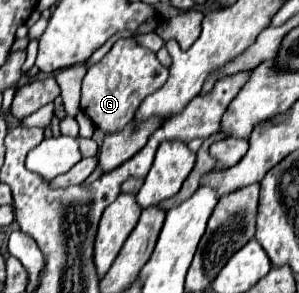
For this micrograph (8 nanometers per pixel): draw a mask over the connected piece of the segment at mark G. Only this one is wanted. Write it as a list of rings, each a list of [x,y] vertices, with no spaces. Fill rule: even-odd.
[[[119,38],[113,48],[103,56],[101,62],[91,66],[83,78],[81,110],[93,120],[93,124],[111,134],[121,132],[133,118],[139,102],[157,92],[169,76],[169,70],[155,58],[155,52],[135,44],[133,40]]]

